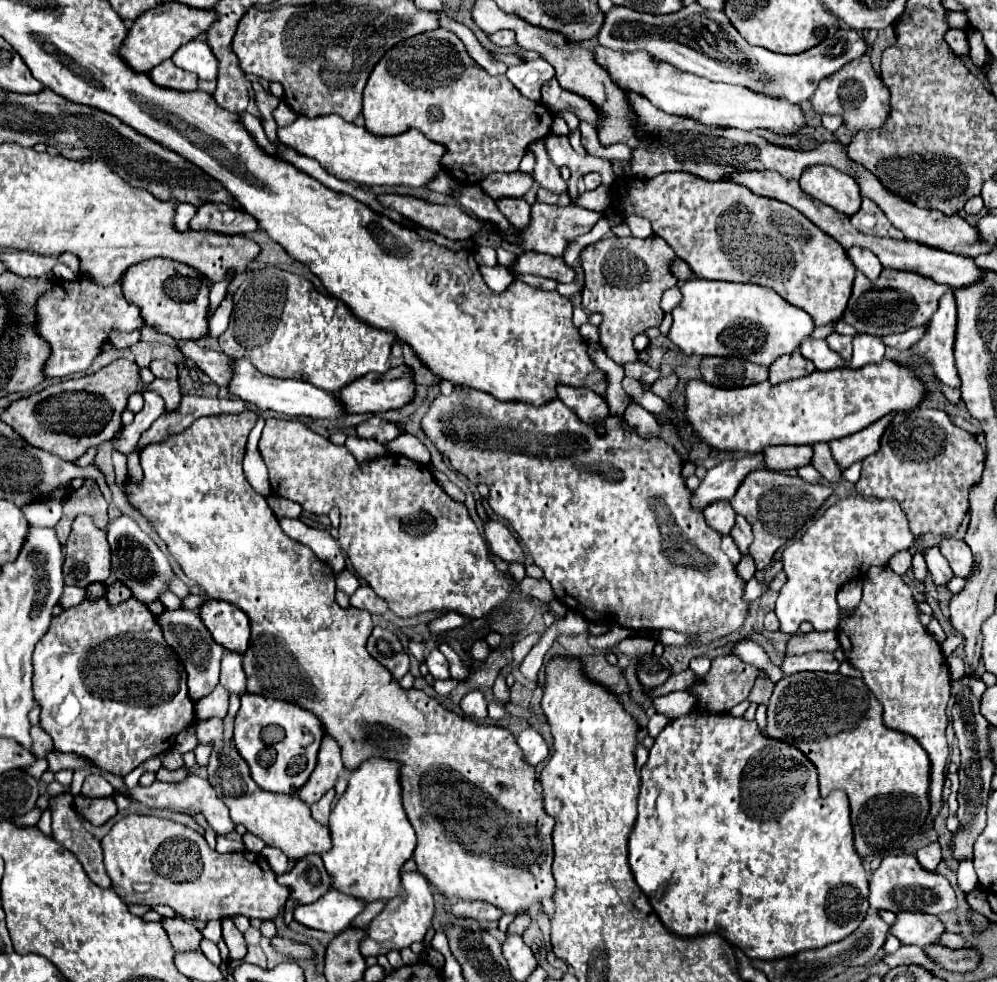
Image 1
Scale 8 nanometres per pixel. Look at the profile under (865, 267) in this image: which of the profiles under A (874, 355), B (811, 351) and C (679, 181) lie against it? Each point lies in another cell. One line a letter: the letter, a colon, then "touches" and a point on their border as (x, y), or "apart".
A: apart
B: apart
C: touches (851, 260)

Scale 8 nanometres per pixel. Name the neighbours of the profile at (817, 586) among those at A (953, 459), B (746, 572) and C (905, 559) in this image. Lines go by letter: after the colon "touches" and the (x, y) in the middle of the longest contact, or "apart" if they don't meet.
A: touches (896, 502)
B: apart
C: touches (895, 554)

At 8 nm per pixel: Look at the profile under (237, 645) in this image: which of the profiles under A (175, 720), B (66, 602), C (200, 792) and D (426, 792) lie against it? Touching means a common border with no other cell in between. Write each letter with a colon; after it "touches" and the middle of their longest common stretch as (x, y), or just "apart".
A: apart
B: apart
C: apart
D: touches (243, 613)

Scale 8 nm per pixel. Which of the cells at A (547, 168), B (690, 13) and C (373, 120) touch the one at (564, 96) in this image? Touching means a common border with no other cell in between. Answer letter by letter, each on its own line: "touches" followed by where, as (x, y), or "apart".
A: apart
B: apart
C: touches (547, 107)

